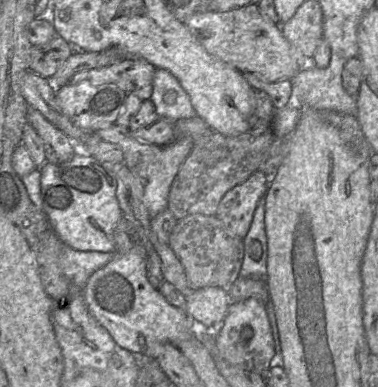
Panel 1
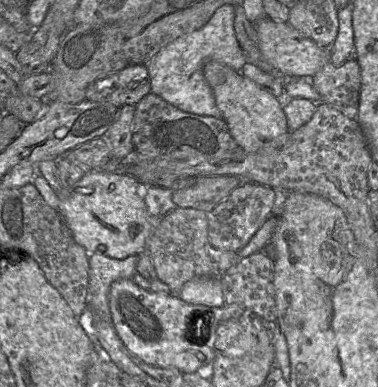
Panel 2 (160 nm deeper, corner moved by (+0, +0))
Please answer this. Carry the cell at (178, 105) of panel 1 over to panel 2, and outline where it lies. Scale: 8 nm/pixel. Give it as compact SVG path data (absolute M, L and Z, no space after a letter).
M232 4L222 5L215 11L205 26L182 35L162 48L146 63L151 84L151 92L182 111L197 115L222 118L222 114L216 105L213 91L204 77L203 66L207 61L214 60L229 66L235 71L241 72L242 67L247 63L246 56L235 34L234 18L235 6Z

